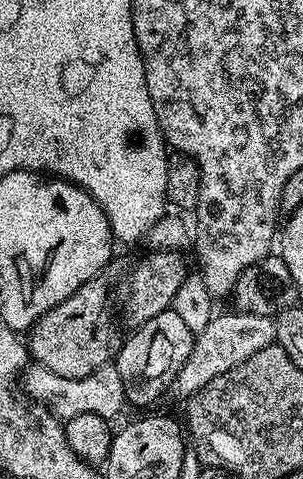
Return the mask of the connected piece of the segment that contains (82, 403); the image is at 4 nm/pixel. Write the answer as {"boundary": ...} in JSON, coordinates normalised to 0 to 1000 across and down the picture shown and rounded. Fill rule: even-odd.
{"boundary":[[[99,760],[66,783],[66,814],[102,841],[149,848],[195,877],[277,868],[277,860],[304,860],[333,873],[376,877],[399,860],[403,848],[419,846],[409,793],[396,793],[396,777],[376,760],[317,768],[317,777],[271,791],[215,791],[211,785],[165,777],[158,768]]]}

